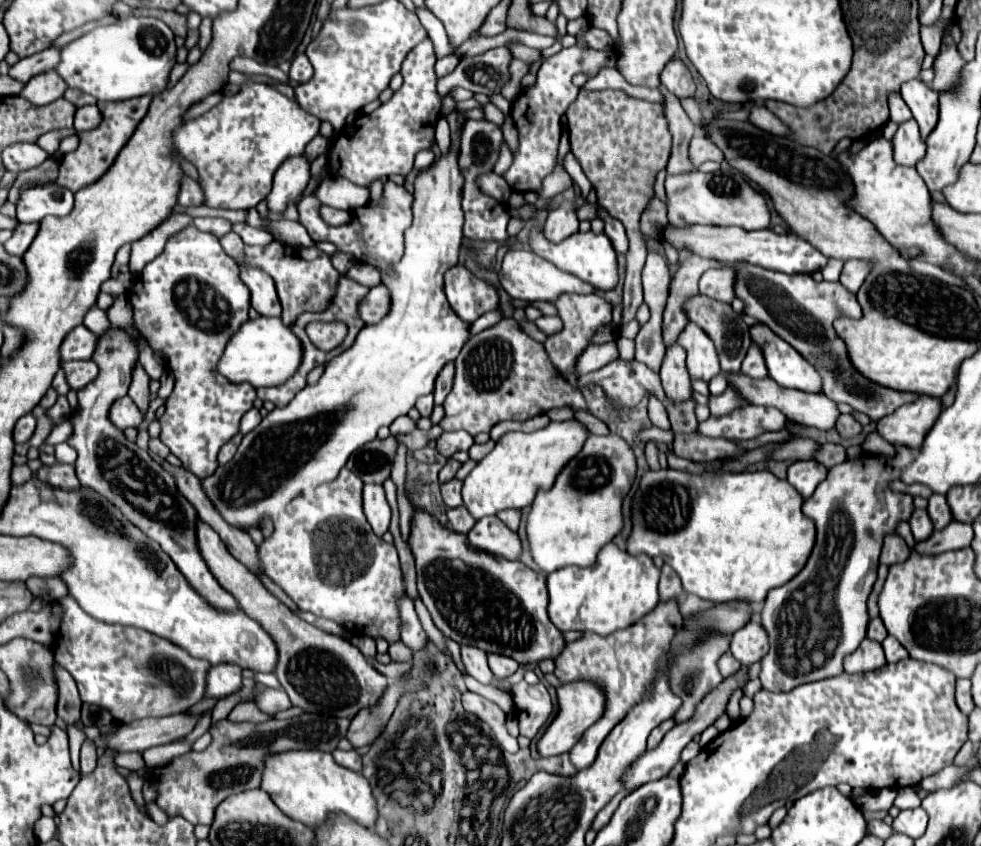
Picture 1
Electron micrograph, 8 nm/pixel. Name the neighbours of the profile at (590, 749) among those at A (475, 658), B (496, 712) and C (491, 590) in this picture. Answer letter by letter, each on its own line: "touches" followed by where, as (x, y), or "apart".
A: apart
B: apart
C: touches (561, 652)

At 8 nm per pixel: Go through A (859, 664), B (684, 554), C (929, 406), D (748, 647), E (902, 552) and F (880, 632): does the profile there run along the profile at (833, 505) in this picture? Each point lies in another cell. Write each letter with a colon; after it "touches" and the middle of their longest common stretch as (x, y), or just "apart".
A: touches (850, 653)
B: touches (807, 558)
C: touches (906, 447)
D: touches (766, 634)
E: touches (882, 543)
F: touches (866, 628)

